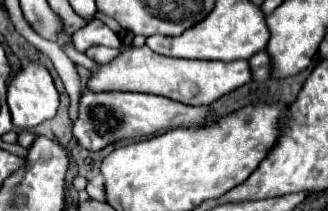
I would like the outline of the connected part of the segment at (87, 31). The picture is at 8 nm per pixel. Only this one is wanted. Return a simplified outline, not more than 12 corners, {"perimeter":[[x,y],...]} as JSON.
{"perimeter":[[101,21],[75,31],[72,43],[81,53],[89,47],[123,47],[119,35]]}

